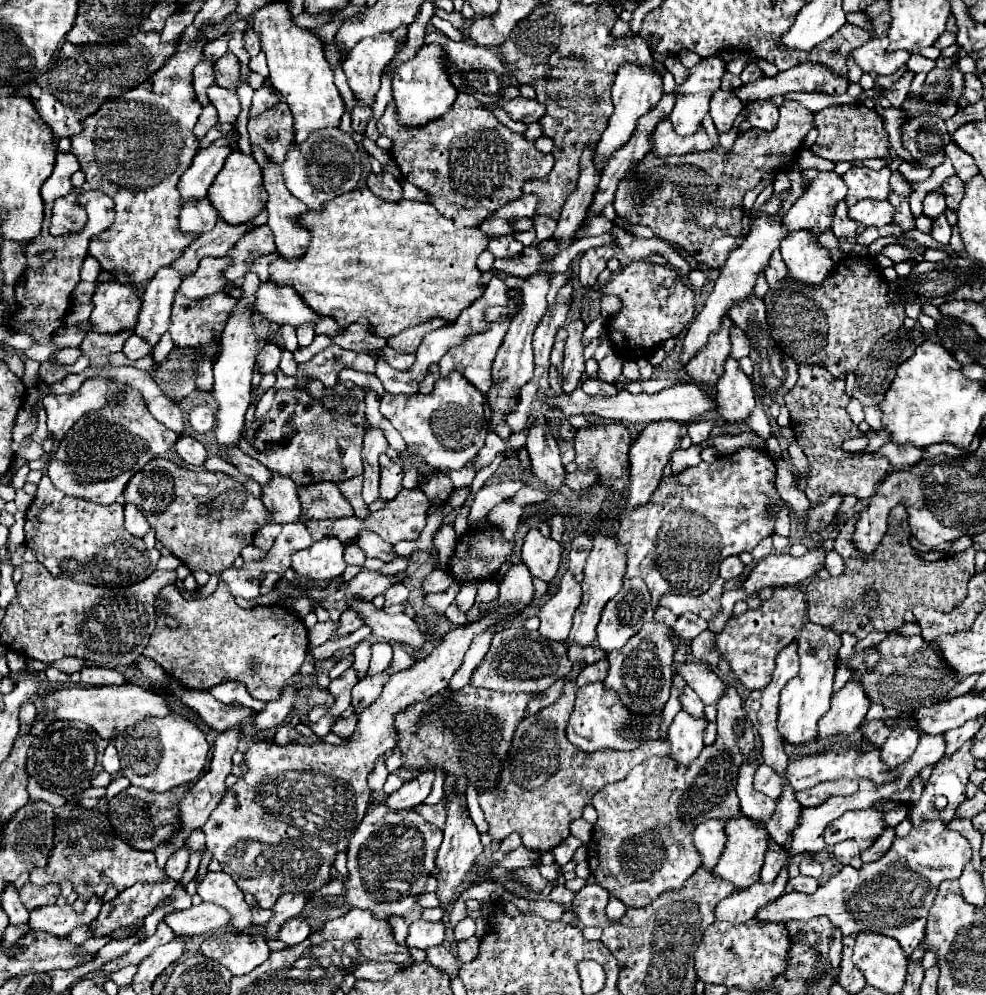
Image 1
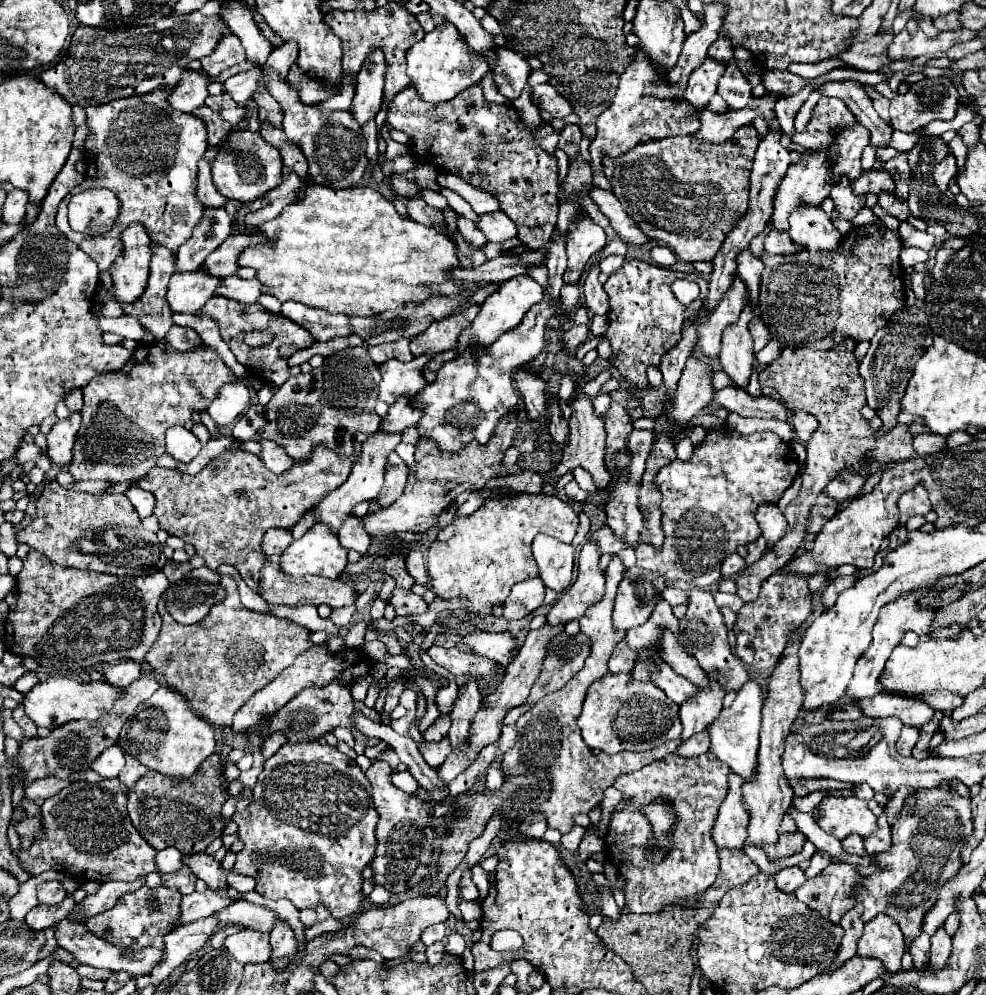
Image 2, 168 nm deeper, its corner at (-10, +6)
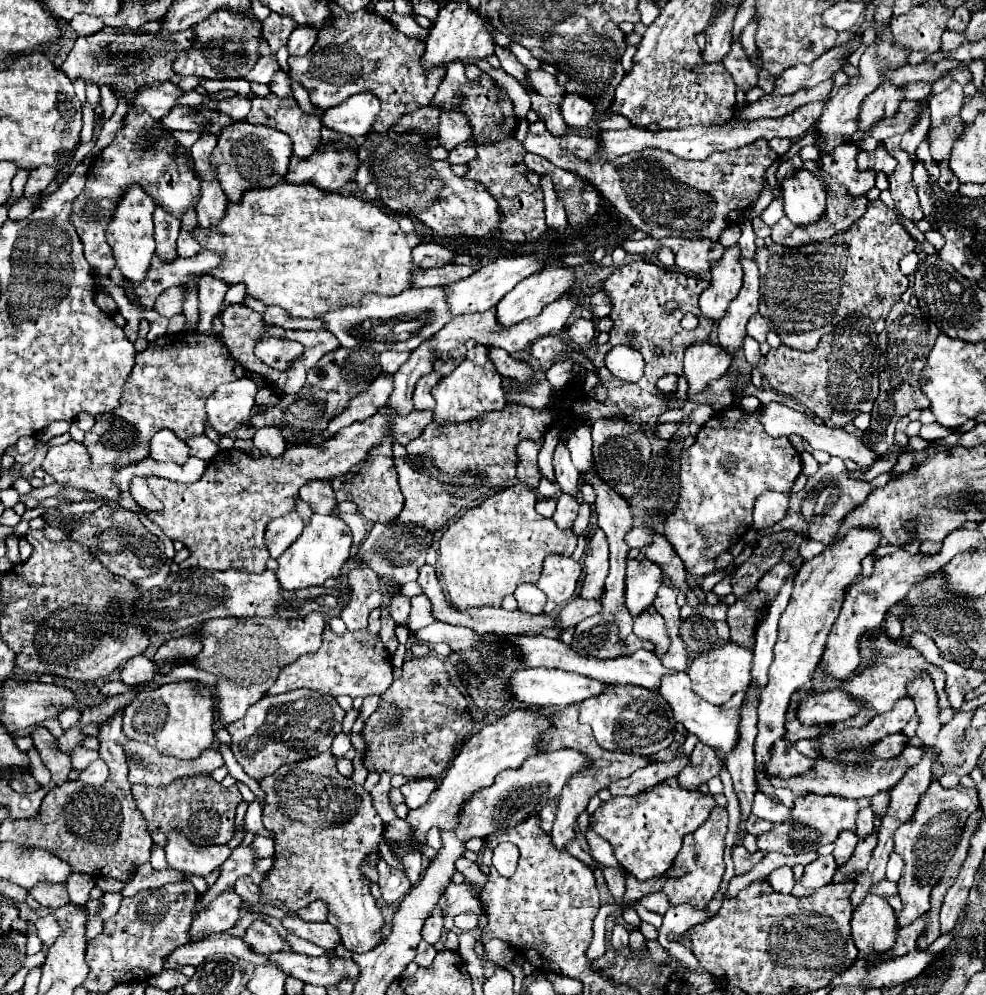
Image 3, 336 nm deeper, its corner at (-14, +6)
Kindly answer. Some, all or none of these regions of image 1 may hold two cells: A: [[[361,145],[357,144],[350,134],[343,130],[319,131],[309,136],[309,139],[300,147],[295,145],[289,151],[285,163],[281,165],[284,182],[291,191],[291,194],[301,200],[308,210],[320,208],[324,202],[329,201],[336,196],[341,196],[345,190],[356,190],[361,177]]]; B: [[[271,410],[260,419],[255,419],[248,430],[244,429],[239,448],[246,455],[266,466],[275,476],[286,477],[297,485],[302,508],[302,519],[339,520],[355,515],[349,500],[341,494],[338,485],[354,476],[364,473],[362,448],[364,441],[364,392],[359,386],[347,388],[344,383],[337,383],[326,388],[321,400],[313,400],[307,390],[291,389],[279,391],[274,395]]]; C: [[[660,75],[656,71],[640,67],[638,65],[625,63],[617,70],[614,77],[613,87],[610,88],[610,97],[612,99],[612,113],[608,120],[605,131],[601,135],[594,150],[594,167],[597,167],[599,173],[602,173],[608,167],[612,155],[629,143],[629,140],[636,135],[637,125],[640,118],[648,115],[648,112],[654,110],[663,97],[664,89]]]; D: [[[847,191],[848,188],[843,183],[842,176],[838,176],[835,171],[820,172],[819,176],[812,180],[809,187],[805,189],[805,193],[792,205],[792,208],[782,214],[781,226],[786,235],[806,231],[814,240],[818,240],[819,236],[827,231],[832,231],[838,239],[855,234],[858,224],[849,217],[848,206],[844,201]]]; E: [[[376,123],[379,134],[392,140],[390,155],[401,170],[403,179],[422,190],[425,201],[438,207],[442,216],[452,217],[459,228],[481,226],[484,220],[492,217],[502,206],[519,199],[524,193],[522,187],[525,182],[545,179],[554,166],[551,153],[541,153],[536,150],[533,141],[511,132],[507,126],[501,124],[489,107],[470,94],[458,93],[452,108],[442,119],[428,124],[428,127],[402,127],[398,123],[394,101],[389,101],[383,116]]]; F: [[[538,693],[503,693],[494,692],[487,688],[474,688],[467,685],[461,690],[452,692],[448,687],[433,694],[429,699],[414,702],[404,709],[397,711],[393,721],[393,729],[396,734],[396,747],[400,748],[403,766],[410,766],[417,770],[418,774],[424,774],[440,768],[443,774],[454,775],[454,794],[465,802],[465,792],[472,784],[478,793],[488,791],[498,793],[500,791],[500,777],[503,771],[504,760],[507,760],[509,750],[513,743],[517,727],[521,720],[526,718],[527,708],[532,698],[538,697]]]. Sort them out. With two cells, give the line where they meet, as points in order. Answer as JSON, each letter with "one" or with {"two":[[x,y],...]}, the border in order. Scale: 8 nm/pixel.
{"A":"one","B":{"two":[[338,484],[334,482],[318,482],[298,487]]},"C":"one","D":{"two":[[843,201],[841,200],[834,207],[831,230]]},"E":"one","F":"one"}

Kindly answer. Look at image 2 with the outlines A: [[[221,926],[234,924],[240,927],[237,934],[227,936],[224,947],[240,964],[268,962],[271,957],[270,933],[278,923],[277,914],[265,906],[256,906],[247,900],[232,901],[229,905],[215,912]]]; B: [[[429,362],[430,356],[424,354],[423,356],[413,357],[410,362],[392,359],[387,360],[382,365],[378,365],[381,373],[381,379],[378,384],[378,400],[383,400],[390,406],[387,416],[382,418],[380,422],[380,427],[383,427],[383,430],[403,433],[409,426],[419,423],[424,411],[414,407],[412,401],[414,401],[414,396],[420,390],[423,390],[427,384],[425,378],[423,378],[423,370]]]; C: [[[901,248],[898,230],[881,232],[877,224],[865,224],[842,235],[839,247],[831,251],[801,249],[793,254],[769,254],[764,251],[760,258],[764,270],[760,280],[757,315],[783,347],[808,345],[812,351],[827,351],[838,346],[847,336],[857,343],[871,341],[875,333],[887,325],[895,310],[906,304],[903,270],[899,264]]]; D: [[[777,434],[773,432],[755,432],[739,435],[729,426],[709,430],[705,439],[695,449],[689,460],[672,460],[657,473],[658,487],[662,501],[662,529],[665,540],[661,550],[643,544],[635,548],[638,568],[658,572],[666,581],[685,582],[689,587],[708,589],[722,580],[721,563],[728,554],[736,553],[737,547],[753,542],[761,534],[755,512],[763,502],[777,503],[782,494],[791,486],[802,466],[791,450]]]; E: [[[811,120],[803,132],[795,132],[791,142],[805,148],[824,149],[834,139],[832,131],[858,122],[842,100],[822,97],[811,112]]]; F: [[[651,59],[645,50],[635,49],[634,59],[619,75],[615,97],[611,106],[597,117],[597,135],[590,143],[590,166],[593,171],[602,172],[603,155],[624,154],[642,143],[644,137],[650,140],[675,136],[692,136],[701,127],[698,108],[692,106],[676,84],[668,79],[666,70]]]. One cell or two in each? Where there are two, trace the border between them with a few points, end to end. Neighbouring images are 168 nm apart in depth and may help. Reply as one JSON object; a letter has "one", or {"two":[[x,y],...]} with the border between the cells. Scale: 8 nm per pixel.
{"A":{"two":[[240,929],[246,927],[269,933]]},"B":{"two":[[413,397],[411,395],[401,396],[390,407]]},"C":"one","D":"one","E":"one","F":"one"}

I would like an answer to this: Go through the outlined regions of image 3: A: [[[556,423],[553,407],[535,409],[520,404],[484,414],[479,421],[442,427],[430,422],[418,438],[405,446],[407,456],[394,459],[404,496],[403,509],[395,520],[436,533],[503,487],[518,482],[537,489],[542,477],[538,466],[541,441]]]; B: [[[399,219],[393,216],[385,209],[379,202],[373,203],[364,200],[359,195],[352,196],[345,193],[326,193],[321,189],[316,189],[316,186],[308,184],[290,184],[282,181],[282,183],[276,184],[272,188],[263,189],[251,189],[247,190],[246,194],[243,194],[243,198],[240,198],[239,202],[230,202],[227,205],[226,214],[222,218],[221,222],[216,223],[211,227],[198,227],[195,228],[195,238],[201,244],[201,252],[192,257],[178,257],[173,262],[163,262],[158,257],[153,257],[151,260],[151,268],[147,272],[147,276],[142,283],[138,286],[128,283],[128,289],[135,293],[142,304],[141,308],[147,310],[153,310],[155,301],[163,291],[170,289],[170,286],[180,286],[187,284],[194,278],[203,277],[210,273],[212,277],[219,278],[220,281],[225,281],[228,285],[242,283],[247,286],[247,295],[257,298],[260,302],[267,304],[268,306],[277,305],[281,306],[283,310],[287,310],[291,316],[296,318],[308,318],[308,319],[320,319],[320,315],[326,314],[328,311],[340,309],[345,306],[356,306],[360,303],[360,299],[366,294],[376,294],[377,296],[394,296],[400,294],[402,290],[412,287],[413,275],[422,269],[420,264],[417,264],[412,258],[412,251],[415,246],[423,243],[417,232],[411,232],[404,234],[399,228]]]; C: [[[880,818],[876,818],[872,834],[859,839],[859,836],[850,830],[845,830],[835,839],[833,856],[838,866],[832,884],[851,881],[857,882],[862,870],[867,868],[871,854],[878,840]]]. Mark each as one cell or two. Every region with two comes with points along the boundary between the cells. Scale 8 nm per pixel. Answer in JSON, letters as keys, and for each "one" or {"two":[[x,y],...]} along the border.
{"A":{"two":[[540,442],[538,440],[524,439],[516,447],[515,478],[517,481]]},"B":{"two":[[202,249],[217,252],[222,257],[219,264],[209,272]]},"C":{"two":[[860,839],[855,844],[852,854],[840,866]]}}

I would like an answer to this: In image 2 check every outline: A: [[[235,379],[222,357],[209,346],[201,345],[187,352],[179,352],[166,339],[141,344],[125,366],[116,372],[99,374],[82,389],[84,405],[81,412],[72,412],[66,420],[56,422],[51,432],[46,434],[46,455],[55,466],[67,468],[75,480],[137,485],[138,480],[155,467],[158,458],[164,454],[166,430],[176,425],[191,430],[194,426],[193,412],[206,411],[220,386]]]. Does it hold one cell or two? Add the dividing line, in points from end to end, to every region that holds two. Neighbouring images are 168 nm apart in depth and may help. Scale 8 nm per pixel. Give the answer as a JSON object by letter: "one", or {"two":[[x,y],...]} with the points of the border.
{"A":{"two":[[80,412],[81,423],[73,444],[72,458],[67,467]]}}

